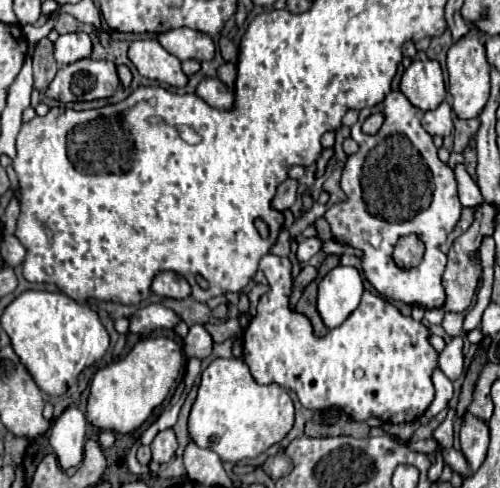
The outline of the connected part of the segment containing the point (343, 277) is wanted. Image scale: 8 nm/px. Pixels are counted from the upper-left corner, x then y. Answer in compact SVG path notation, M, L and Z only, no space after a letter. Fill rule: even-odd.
M335 266L321 282L317 310L327 328L339 326L357 306L363 294L363 278L353 266Z

